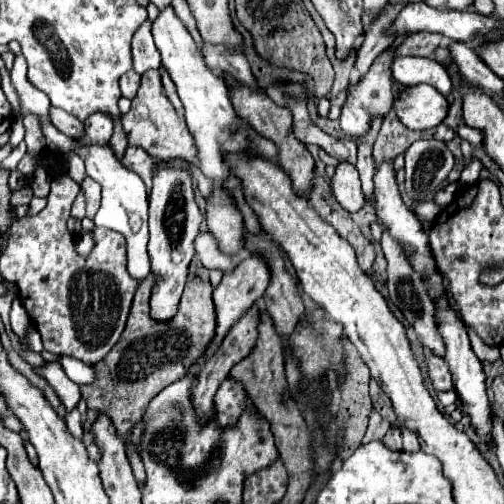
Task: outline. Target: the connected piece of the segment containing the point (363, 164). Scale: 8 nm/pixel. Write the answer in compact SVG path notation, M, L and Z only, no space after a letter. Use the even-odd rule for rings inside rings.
M372 119L372 127L370 131L360 137L360 143L358 143L358 161L356 161L356 169L360 171L360 181L362 181L362 189L364 189L364 197L370 199L372 197L372 185L374 185L374 159L372 159L372 145L374 145L374 139L378 135L378 129L380 129L382 121L380 119Z

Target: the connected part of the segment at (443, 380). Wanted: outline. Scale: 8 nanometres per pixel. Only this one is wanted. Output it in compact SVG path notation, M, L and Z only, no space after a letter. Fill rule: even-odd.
M426 351L426 367L428 367L428 379L438 393L452 389L448 365L440 355L432 355L432 351Z

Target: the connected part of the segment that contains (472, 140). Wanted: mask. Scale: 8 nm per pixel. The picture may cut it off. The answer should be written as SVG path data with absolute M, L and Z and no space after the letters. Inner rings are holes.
M460 127L458 129L458 135L462 137L462 139L466 139L474 149L482 149L482 145L484 145L484 133L482 133L482 129L474 129L474 127Z

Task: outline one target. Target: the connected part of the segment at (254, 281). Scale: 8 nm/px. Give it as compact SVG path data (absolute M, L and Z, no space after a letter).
M246 255L246 259L230 273L224 273L220 285L214 289L212 297L214 297L214 305L216 305L216 337L210 343L206 355L212 355L218 347L218 343L222 341L222 337L228 333L228 329L234 325L234 321L240 319L242 311L248 311L252 303L256 303L258 299L262 299L264 291L266 291L266 283L270 283L270 273L266 271L266 263L262 263L262 259L258 259L258 255Z

